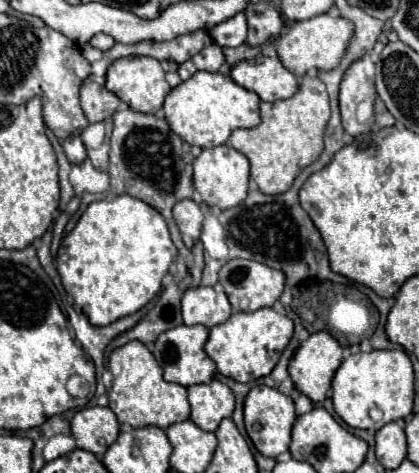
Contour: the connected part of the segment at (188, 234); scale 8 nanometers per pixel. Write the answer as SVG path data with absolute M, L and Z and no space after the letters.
M183 199L183 201L175 203L173 217L177 221L177 227L179 227L181 235L183 235L185 245L193 247L199 241L201 225L203 225L201 207L195 201L191 201L191 199Z

